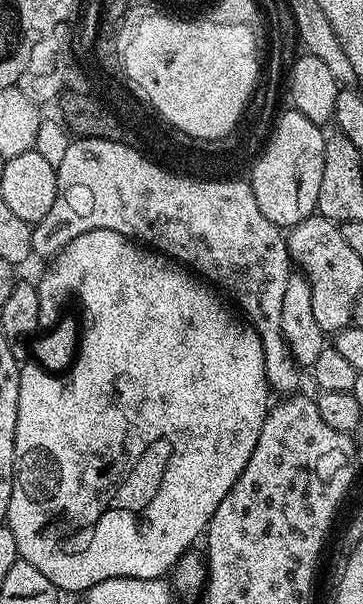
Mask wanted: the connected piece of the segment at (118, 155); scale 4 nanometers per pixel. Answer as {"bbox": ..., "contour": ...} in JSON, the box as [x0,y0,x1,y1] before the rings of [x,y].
{"bbox":[32,138,302,397],"contour":[[[77,138],[70,143],[62,163],[55,169],[58,193],[54,197],[54,205],[50,205],[50,213],[46,213],[46,217],[42,217],[42,221],[34,224],[32,229],[32,253],[37,260],[51,260],[66,245],[70,245],[74,237],[82,237],[82,233],[90,233],[94,229],[110,229],[128,239],[135,239],[191,269],[209,284],[217,288],[225,287],[236,298],[235,306],[242,312],[243,318],[252,324],[262,341],[269,388],[275,394],[277,391],[280,397],[301,390],[302,368],[282,337],[282,296],[286,293],[286,281],[290,274],[288,240],[279,227],[250,229],[250,197],[208,197],[212,183],[188,183],[188,179],[172,179],[172,175],[156,171],[152,163],[144,163],[140,155],[132,155],[132,147],[105,139]]]}

